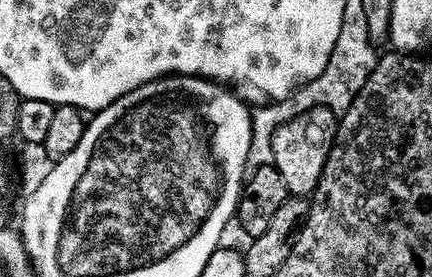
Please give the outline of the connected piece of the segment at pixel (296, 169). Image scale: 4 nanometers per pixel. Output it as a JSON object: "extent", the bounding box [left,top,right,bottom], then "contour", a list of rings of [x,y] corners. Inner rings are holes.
{"extent":[271,105,337,197],"contour":[[[311,105],[287,119],[271,135],[273,166],[279,170],[288,192],[295,197],[307,197],[312,194],[322,167],[327,163],[331,144],[335,141],[337,115],[323,105]]]}

